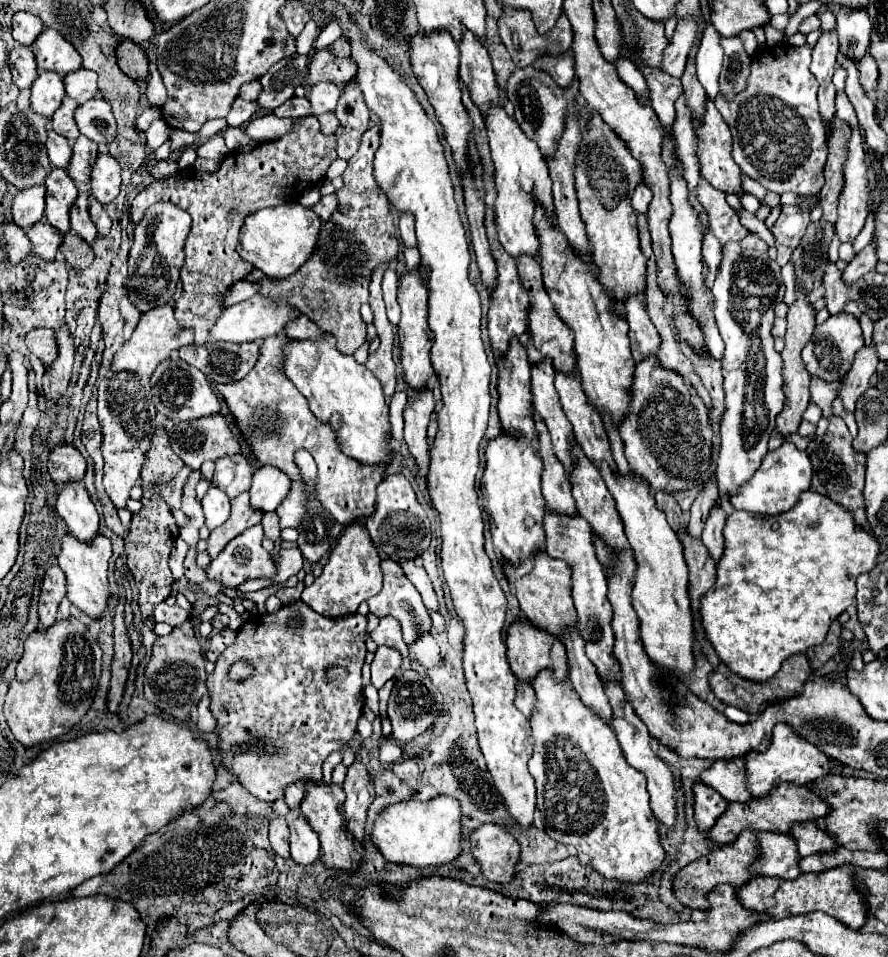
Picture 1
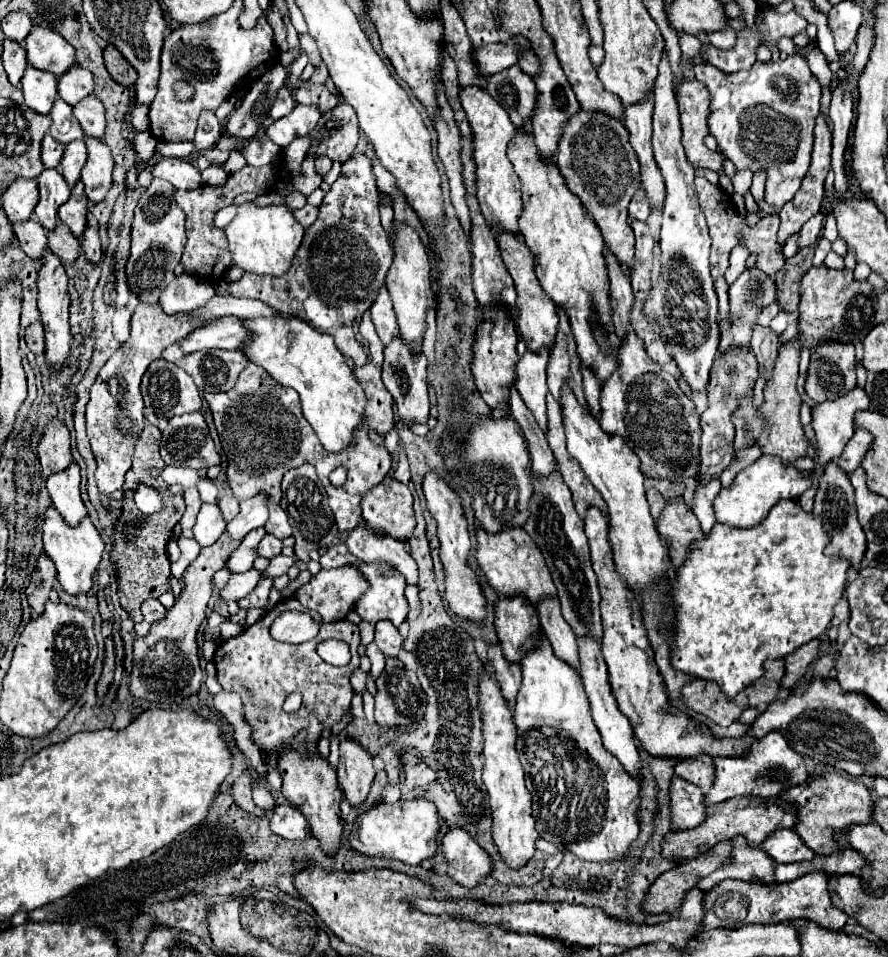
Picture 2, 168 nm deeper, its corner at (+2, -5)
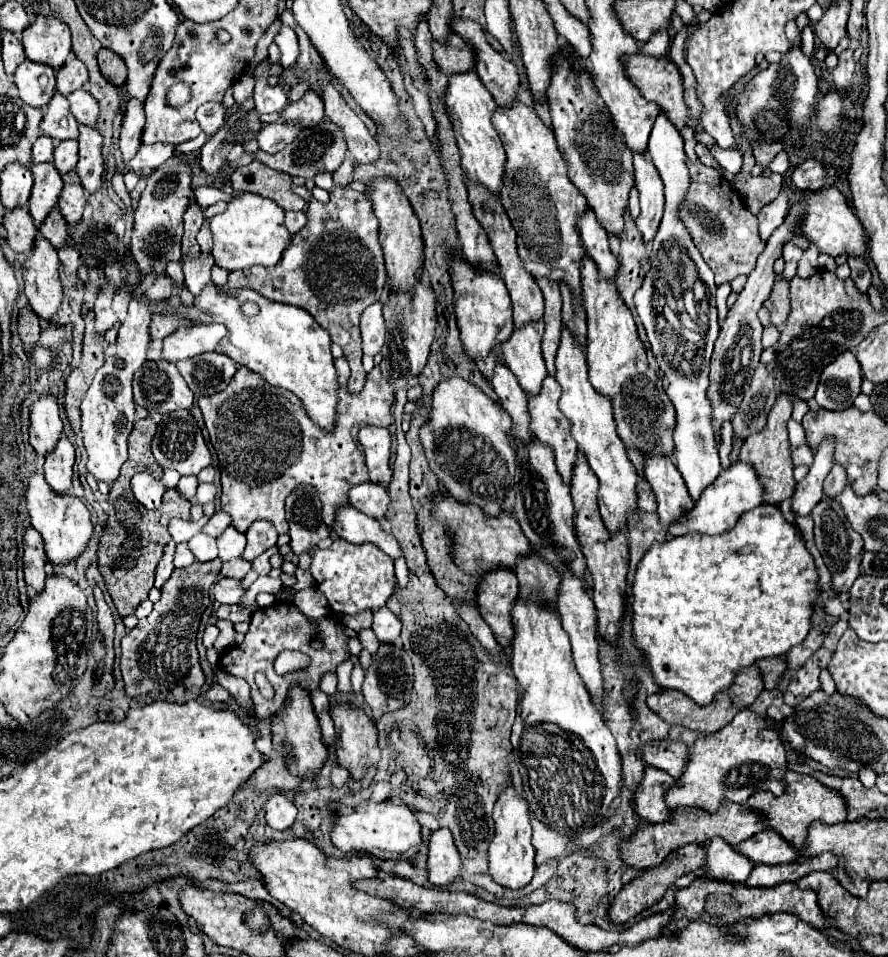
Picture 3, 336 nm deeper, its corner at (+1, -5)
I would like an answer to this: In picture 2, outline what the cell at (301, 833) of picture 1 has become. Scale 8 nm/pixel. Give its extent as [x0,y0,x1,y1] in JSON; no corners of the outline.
[271,804,309,840]

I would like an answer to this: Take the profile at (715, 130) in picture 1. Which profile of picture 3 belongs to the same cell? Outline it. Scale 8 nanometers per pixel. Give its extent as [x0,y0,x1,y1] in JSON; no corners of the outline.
[622,50,690,130]

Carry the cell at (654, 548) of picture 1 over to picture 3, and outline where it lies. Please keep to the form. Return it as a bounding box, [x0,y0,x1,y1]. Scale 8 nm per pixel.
[556,326,636,532]

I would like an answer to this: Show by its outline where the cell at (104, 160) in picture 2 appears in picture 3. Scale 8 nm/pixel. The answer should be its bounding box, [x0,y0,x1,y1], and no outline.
[76,124,104,194]

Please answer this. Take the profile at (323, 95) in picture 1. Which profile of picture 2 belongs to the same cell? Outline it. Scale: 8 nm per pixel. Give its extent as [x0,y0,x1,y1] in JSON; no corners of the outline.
[265,104,321,148]

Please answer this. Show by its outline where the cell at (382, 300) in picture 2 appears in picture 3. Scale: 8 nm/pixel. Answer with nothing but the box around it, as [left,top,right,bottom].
[360,302,386,356]

